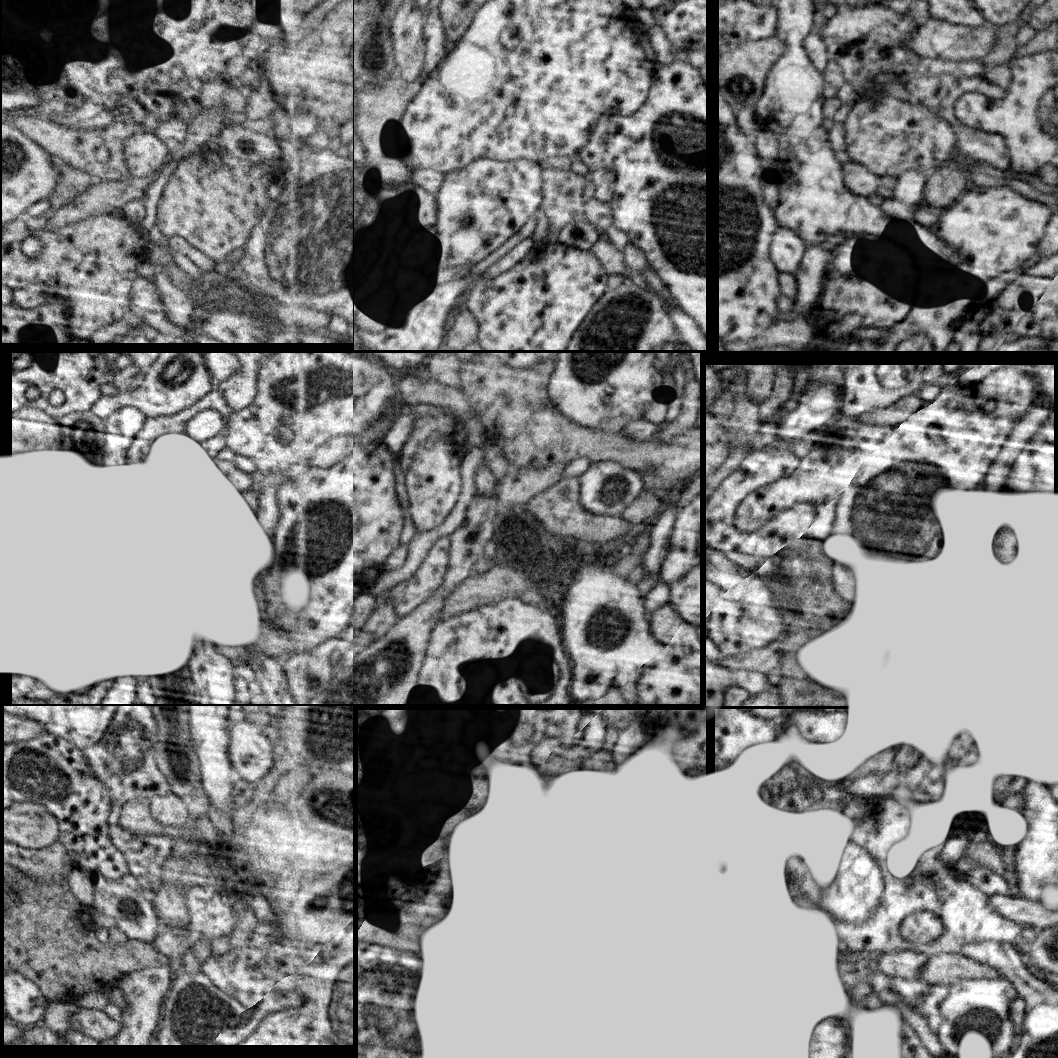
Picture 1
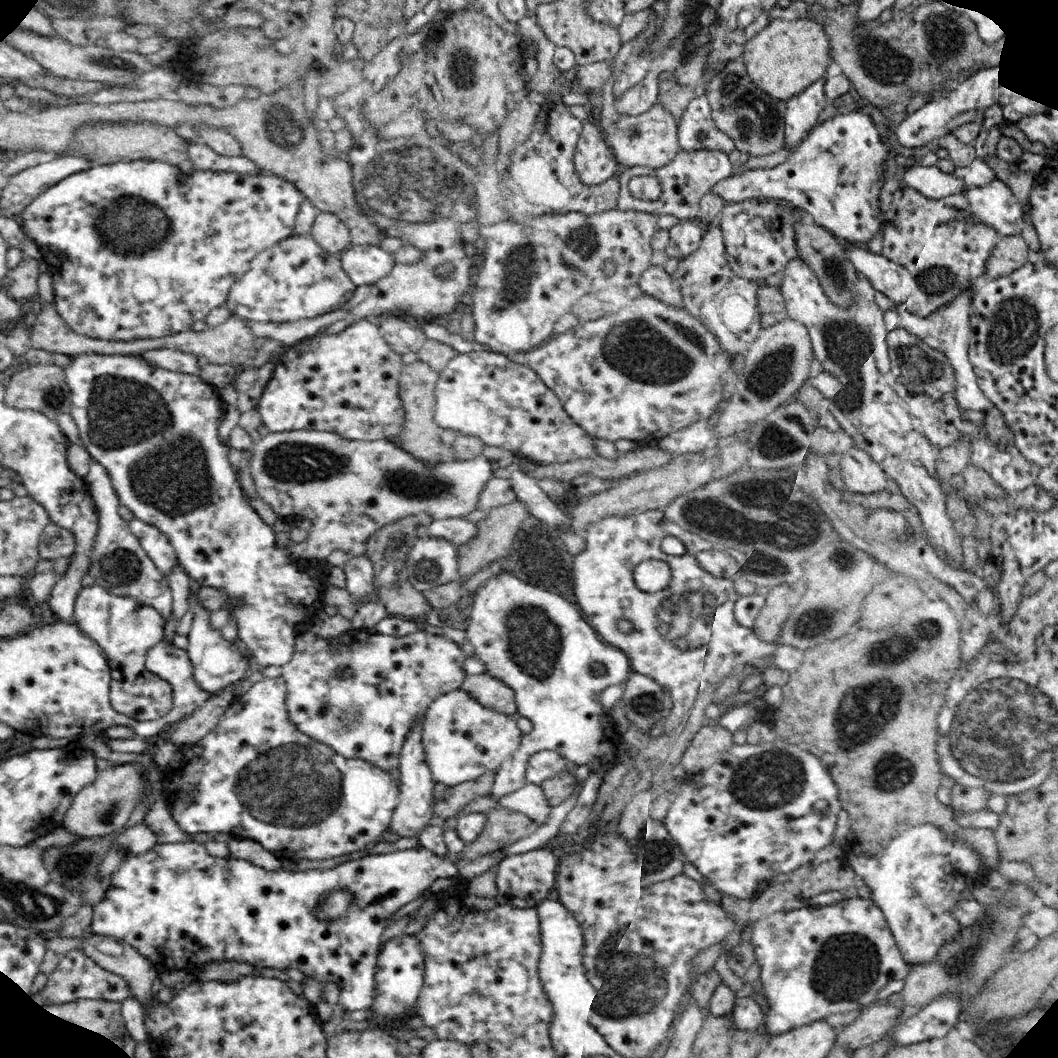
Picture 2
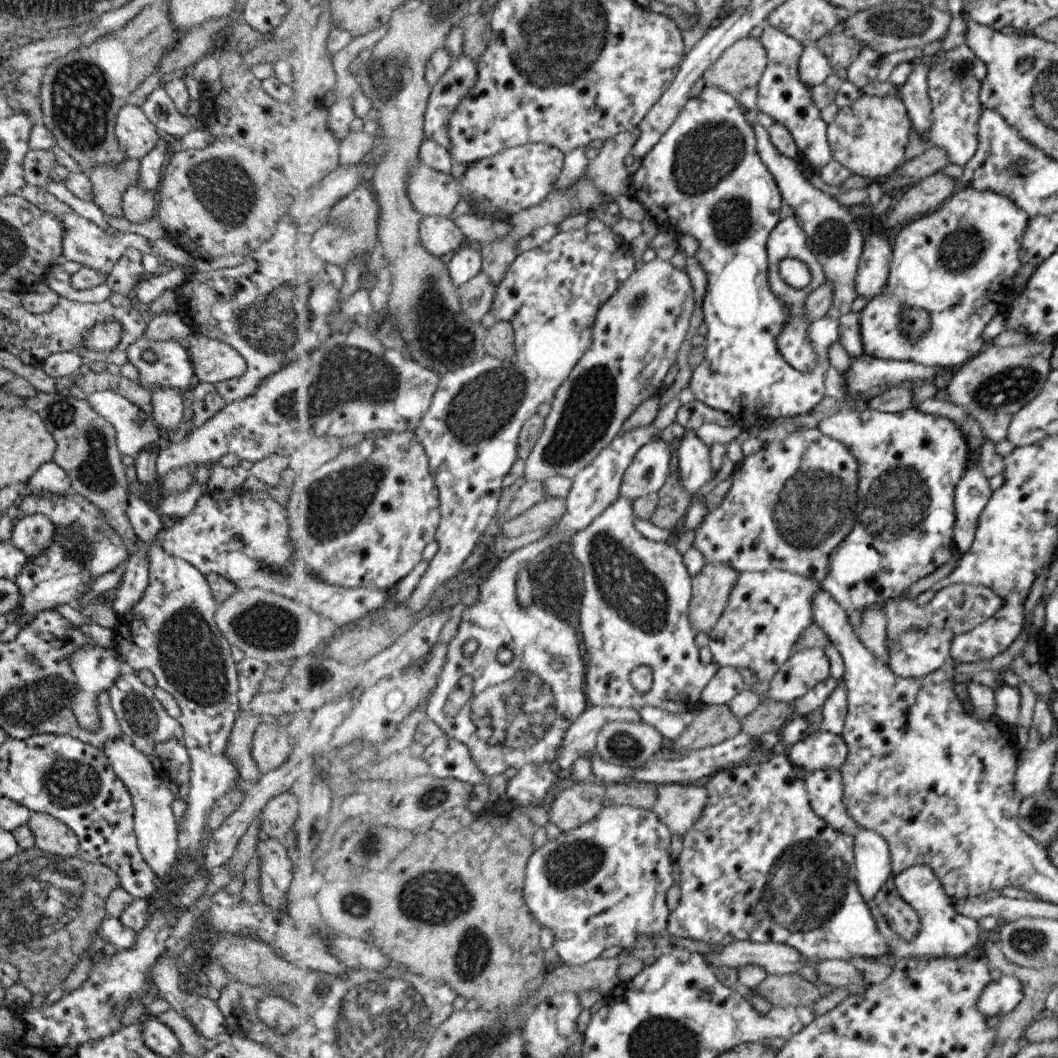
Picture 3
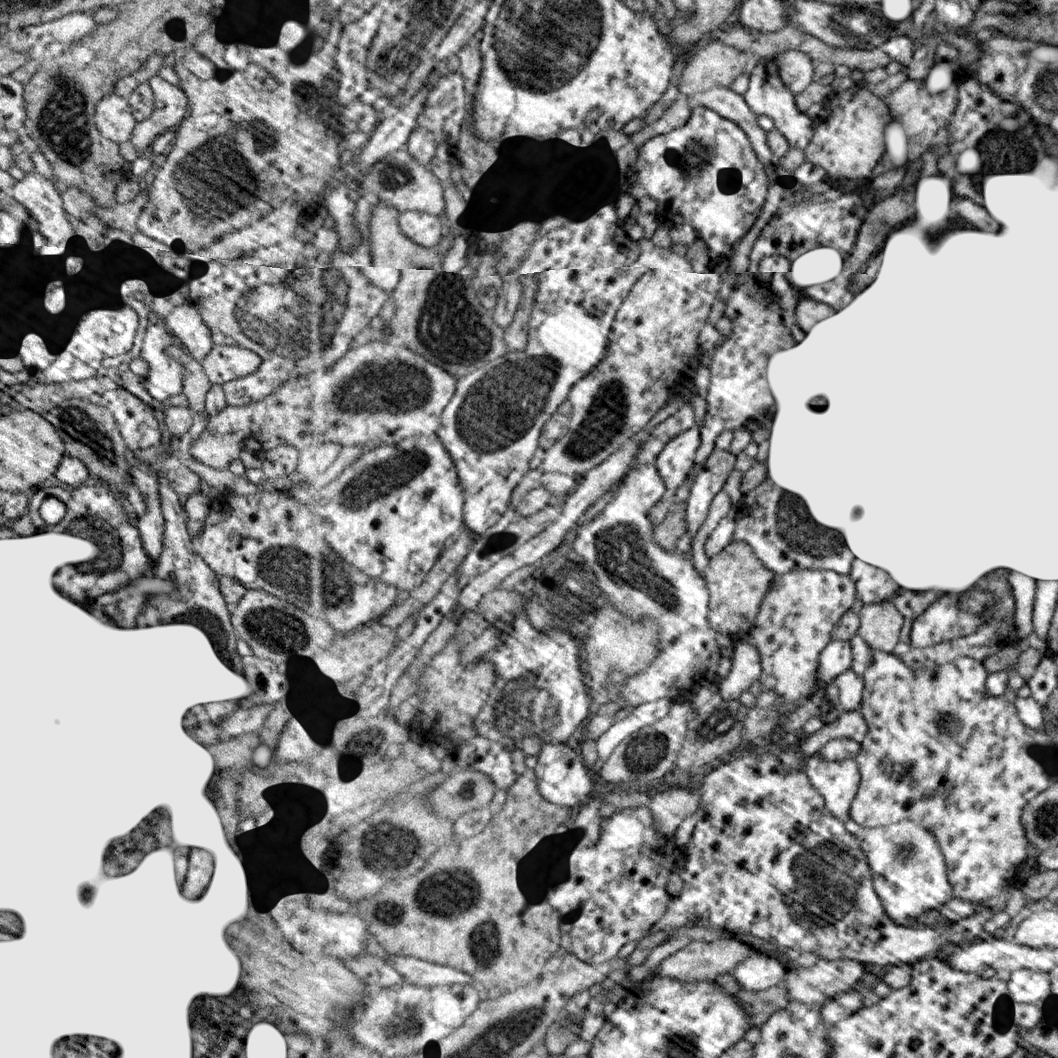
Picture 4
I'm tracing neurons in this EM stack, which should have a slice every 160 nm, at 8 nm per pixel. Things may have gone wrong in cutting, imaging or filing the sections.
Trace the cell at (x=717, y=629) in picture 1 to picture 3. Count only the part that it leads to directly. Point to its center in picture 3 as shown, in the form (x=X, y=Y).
(x=768, y=613)

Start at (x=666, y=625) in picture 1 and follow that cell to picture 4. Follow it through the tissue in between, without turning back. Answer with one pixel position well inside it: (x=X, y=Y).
(x=739, y=580)

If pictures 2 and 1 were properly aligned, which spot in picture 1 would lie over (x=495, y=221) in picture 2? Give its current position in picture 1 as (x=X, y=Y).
(x=313, y=317)

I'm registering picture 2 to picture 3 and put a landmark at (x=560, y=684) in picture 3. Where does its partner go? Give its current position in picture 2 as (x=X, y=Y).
(x=636, y=636)

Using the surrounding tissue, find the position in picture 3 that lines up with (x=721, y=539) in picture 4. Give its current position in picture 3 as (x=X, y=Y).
(x=708, y=538)

